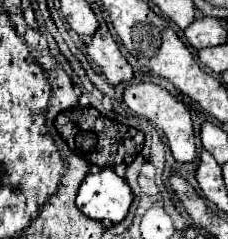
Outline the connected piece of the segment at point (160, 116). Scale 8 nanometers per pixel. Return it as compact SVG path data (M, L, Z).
M133 83L133 85L125 87L123 101L131 111L149 119L153 125L157 125L167 135L167 141L169 141L169 147L171 147L171 153L173 153L175 161L193 163L197 159L195 131L193 131L191 115L189 115L189 109L187 109L185 103L181 103L177 97L173 97L167 89L163 89L159 85L153 85L153 83Z

